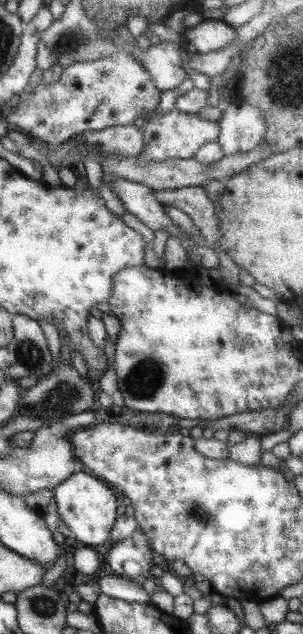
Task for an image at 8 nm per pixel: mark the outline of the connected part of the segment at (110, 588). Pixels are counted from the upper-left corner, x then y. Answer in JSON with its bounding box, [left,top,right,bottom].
[95,573,151,604]

